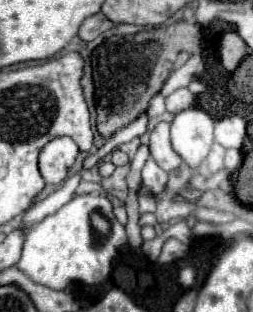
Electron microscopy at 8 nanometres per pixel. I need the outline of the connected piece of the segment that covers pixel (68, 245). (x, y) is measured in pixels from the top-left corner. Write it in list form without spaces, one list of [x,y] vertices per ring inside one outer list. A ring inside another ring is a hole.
[[[75,195],[55,215],[49,215],[29,229],[17,267],[31,281],[49,289],[65,289],[69,281],[99,285],[111,275],[111,261],[123,247],[129,247],[129,237],[125,227],[115,219],[109,199],[101,195]],[[93,215],[107,219],[111,231],[103,235],[93,229]]]

